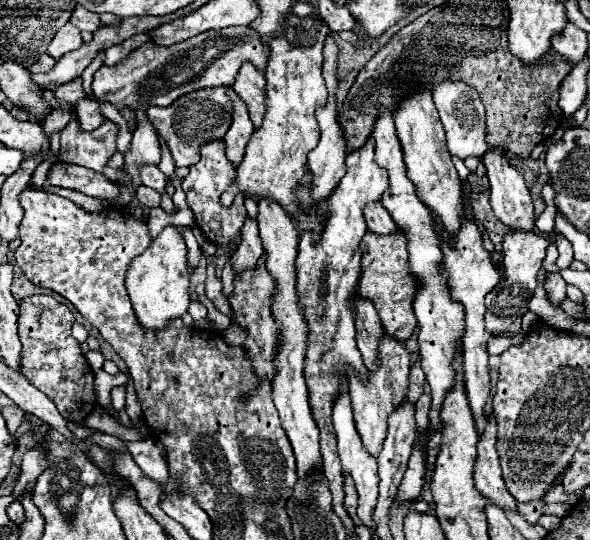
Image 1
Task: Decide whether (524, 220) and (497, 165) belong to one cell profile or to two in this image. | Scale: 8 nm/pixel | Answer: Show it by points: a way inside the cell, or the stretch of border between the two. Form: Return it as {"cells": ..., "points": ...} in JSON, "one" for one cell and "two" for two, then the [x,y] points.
{"cells":"one","points":[[522,212]]}

